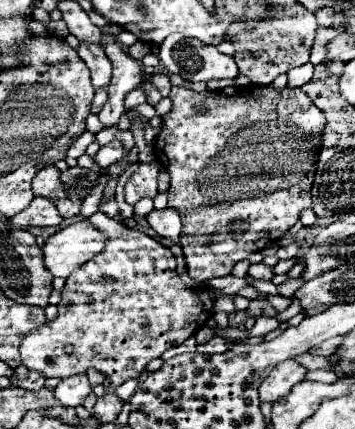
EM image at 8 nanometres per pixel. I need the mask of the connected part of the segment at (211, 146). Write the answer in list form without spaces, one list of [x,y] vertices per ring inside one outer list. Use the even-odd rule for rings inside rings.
[[[251,85],[251,91],[245,89],[233,97],[221,91],[197,93],[187,87],[171,87],[169,99],[173,109],[163,115],[163,127],[153,143],[153,153],[171,175],[167,205],[181,215],[180,243],[187,271],[197,281],[223,277],[233,271],[237,261],[261,251],[269,241],[281,239],[299,221],[299,211],[311,207],[311,183],[327,121],[323,111],[301,89],[289,87],[275,91],[271,85]],[[195,105],[205,105],[209,111],[199,115]]]

